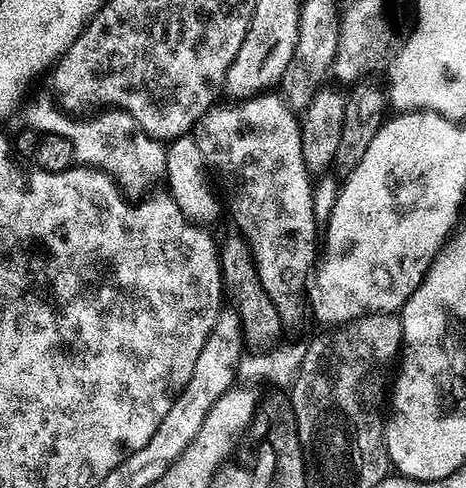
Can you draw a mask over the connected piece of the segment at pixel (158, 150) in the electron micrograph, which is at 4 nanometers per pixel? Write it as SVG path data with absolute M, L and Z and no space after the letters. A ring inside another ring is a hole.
M50 92L47 93L39 93L36 97L28 96L22 102L22 124L27 127L47 125L43 127L50 132L65 135L65 139L69 139L69 143L73 143L76 162L110 174L119 182L120 186L128 190L130 190L129 188L137 189L142 184L147 184L149 180L162 178L166 174L167 145L155 137L150 137L133 119L131 113L107 107L96 112L99 114L89 118L88 121L78 121L75 118L78 116L64 111L60 102Z

